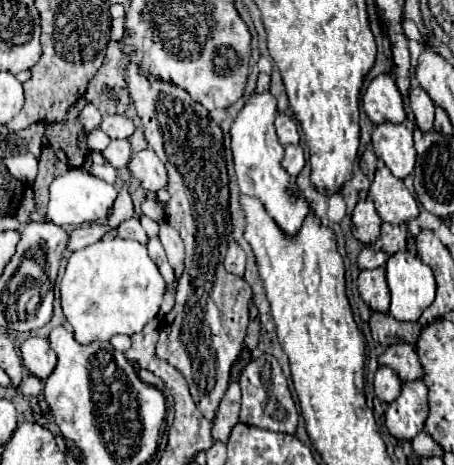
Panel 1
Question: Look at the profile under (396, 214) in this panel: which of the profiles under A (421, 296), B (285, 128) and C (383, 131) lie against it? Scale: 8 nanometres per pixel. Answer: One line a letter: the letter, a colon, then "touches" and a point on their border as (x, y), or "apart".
A: apart
B: apart
C: touches (390, 170)

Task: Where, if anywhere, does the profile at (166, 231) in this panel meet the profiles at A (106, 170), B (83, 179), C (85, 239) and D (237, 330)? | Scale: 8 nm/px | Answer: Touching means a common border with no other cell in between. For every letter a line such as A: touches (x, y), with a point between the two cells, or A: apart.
A: apart
B: apart
C: apart
D: touches (182, 241)

